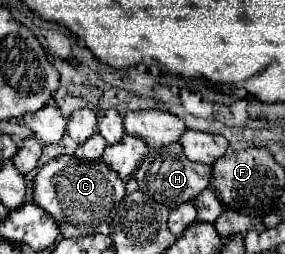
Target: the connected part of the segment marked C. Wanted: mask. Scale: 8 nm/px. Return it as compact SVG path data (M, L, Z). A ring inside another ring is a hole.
M58 156L46 162L34 178L34 202L60 226L64 238L108 234L116 208L124 198L124 182L102 160L84 162L76 156Z

